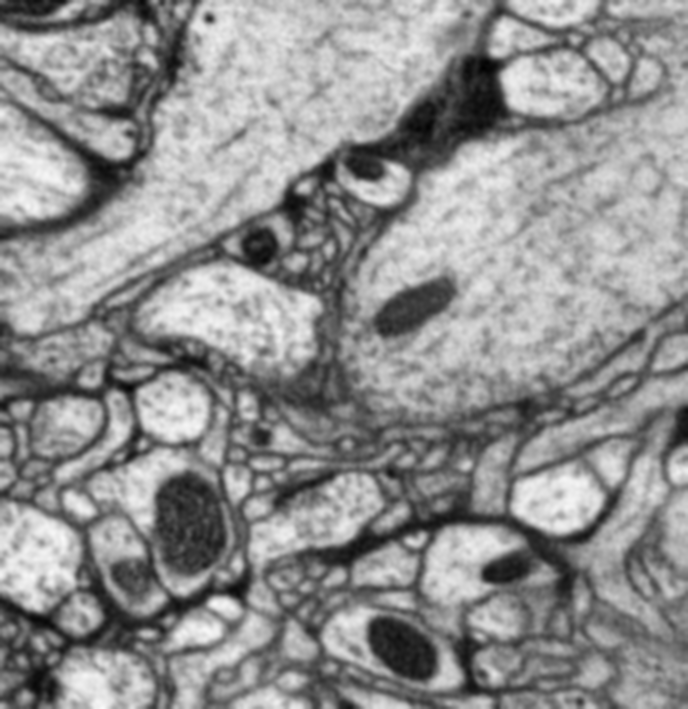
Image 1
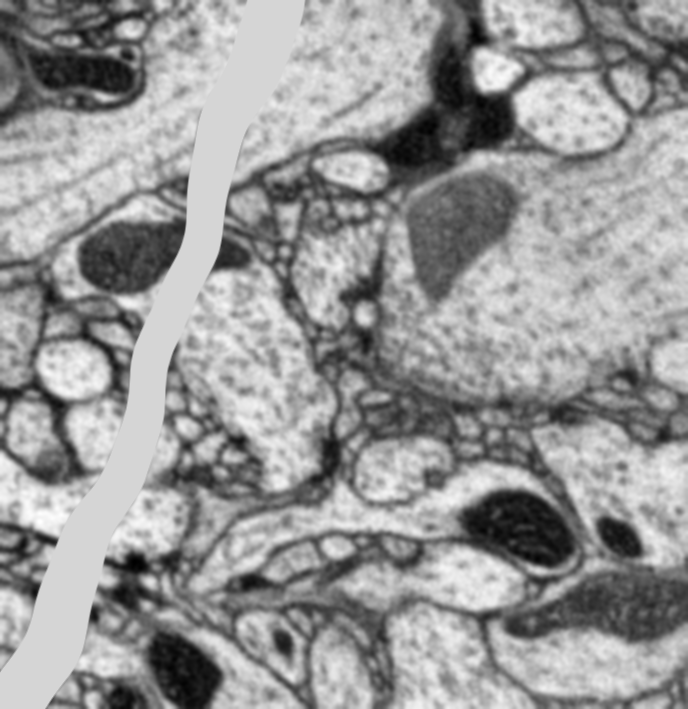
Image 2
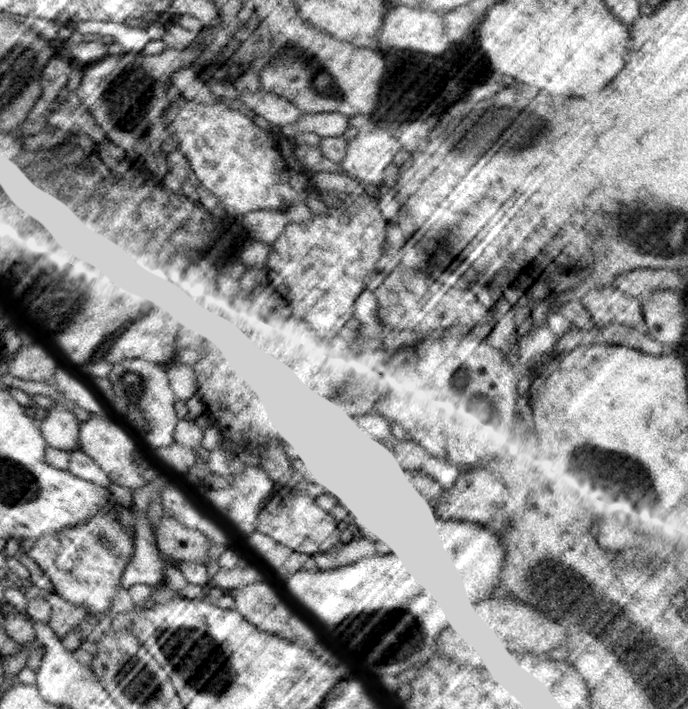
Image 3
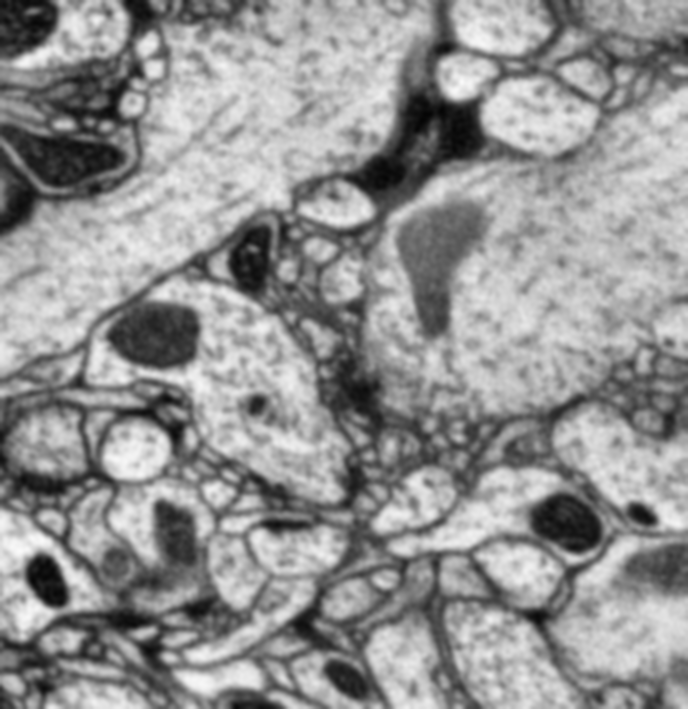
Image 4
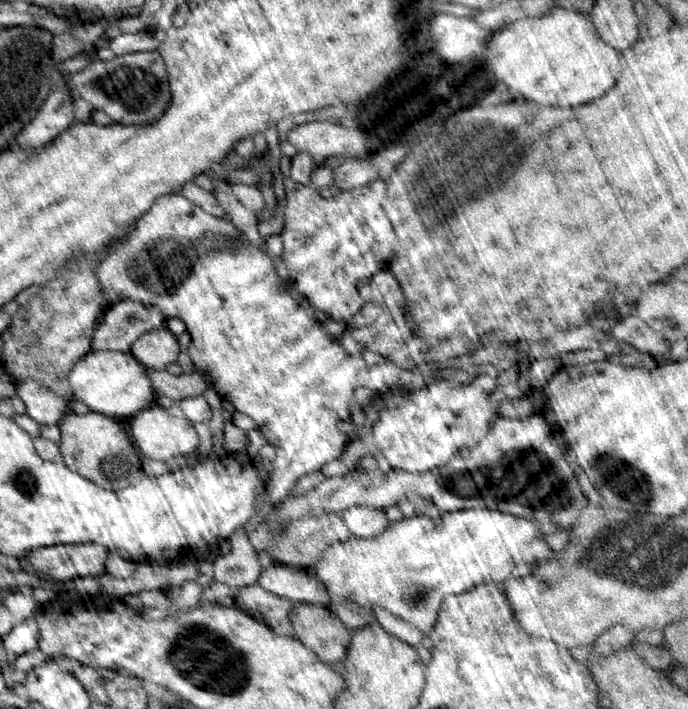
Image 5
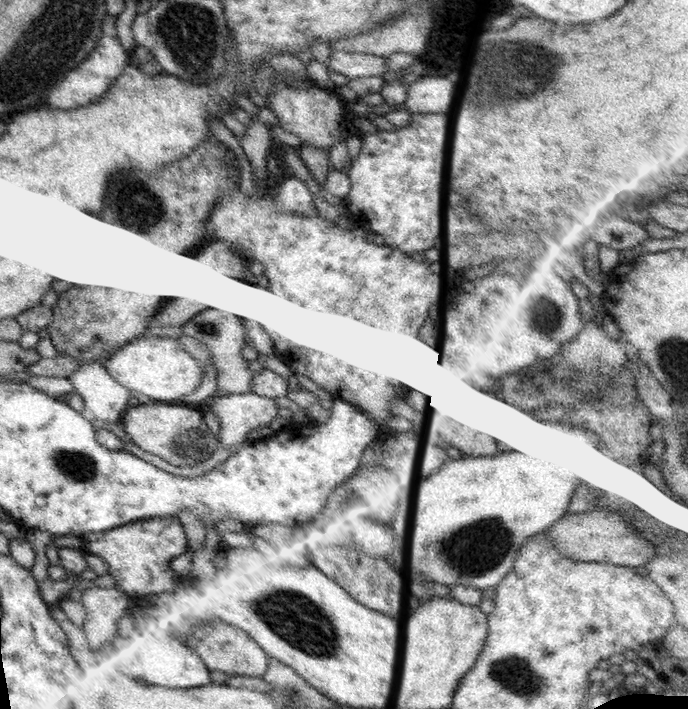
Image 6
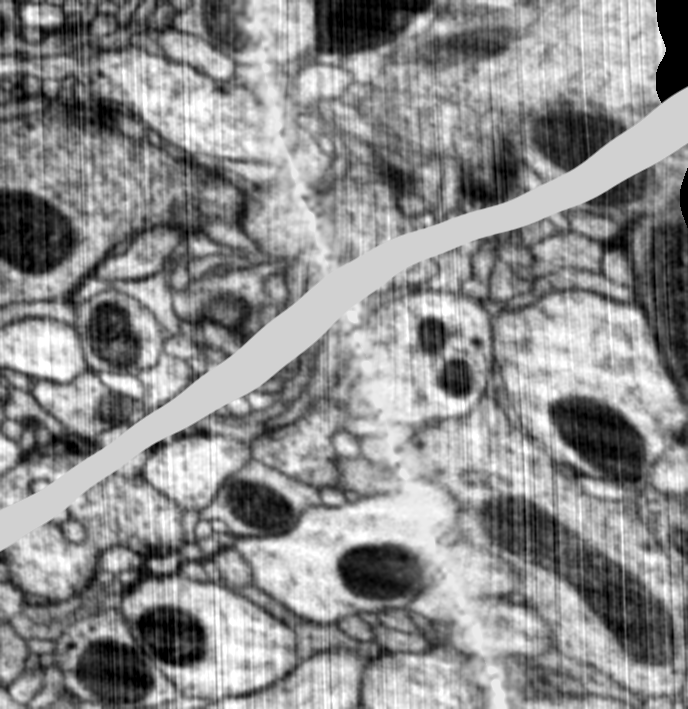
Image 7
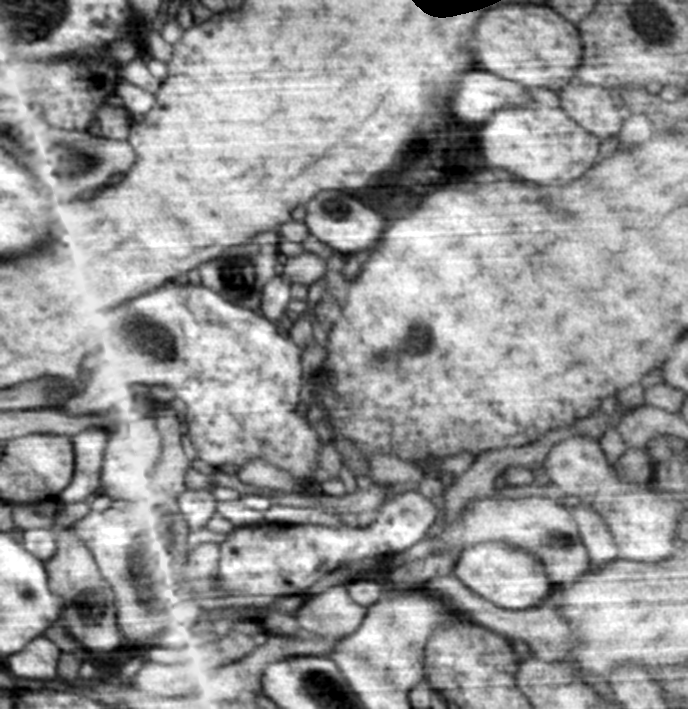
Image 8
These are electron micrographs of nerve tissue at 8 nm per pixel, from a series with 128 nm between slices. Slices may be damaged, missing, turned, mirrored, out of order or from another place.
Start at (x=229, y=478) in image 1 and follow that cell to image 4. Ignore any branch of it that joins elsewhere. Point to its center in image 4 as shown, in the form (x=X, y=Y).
(x=218, y=495)

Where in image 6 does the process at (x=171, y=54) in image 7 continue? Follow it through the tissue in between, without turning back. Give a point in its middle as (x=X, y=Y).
(x=351, y=65)

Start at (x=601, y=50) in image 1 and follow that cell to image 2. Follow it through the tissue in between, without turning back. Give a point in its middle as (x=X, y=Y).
(x=632, y=82)

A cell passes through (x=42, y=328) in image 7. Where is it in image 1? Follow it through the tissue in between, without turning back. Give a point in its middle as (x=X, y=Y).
(x=174, y=408)

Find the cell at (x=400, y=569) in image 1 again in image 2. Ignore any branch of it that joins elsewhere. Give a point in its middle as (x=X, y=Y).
(x=295, y=560)

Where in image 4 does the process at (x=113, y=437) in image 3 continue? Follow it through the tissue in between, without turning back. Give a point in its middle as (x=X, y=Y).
(x=88, y=538)

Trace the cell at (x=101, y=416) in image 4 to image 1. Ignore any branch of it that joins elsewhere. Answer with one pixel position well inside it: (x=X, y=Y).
(x=119, y=430)

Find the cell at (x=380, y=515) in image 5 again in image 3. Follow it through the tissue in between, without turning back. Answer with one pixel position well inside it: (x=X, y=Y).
(x=354, y=551)

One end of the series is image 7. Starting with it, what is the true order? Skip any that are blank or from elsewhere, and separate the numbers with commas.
7, 3, 6, 5, 2, 4, 8, 1

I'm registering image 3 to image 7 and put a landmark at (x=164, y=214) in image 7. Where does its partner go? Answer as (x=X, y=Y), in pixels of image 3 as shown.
(x=198, y=263)

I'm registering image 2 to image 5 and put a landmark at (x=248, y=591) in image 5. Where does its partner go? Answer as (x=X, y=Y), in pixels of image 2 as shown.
(x=215, y=603)

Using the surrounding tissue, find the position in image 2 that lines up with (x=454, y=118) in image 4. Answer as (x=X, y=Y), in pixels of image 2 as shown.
(x=488, y=110)

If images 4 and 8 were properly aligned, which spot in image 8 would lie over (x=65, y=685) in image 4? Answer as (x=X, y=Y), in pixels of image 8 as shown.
(x=45, y=701)

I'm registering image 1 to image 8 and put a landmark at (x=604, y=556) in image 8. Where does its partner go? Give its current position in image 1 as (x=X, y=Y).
(x=653, y=483)

